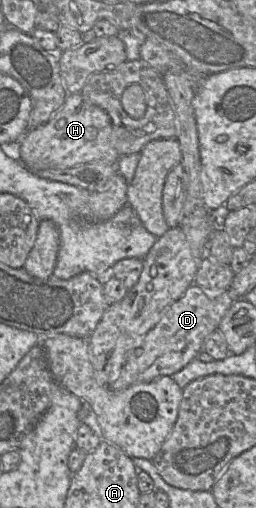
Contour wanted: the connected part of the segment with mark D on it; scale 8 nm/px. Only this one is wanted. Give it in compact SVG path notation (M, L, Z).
M193 283L183 296L165 311L140 345L130 352L120 374L108 388L117 392L163 376L172 376L180 371L202 352L206 337L218 329L222 318L235 300L237 298L230 288L215 298L209 298L200 286Z

